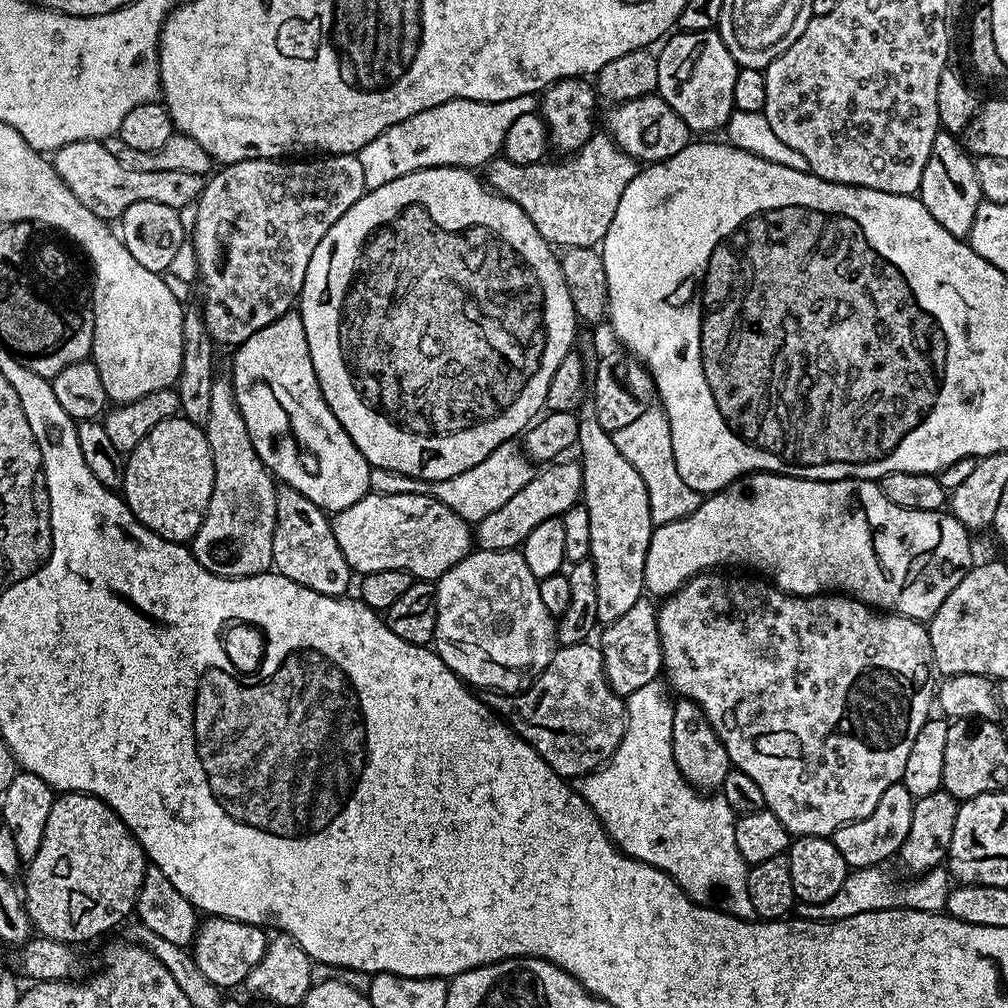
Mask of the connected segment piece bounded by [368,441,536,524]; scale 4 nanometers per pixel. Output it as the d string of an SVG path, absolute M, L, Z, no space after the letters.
M508 441L496 447L491 454L470 470L452 478L436 481L420 481L411 476L404 476L398 472L386 471L384 468L372 469L369 489L375 495L398 493L426 493L450 507L459 517L469 524L480 523L491 511L498 510L503 503L518 494L518 490L526 486L536 473L533 463L521 450L515 441Z

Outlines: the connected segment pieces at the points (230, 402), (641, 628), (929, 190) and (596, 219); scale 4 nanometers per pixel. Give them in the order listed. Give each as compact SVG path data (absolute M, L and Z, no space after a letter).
M217 375L213 379L210 389L210 418L202 427L208 439L210 454L214 458L214 488L210 494L210 502L206 506L206 514L202 518L202 526L198 526L195 536L190 541L192 553L195 554L196 561L216 576L257 576L272 568L278 484L272 473L265 468L262 458L258 458L254 442L250 442L250 430L246 430L242 410L238 410L231 375Z
M641 598L622 614L612 624L607 625L599 633L598 647L604 659L604 673L608 679L608 685L620 696L627 698L634 694L634 690L646 686L646 682L654 682L661 675L664 667L662 658L662 646L658 634L657 605L648 598Z
M943 130L936 133L930 158L927 159L922 172L918 198L926 206L926 210L930 211L930 216L944 230L949 231L957 239L967 239L983 196L978 184L975 161L953 133Z
M597 130L576 153L561 164L515 164L502 154L486 165L486 184L502 198L522 206L522 214L534 222L534 230L557 249L596 248L603 245L606 230L618 214L622 190L638 171L638 161L620 149L607 131Z

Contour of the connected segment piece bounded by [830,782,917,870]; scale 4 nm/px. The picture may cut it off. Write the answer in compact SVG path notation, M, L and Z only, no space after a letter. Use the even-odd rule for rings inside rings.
M903 782L889 786L869 816L850 822L833 832L830 838L834 846L838 846L838 854L846 858L849 869L874 868L883 865L883 860L888 860L891 856L893 859L906 842L906 834L910 834L910 822L914 822L916 802L917 797L906 790Z

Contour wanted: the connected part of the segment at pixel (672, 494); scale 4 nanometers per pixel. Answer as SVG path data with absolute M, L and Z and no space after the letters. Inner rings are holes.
M653 406L643 414L634 418L622 430L612 433L614 446L622 453L622 458L638 470L642 482L646 482L646 494L650 498L650 518L653 525L669 524L686 518L701 502L701 493L690 490L686 482L682 482L682 474L678 474L678 466L674 458L674 446L670 438L670 422L663 408Z

